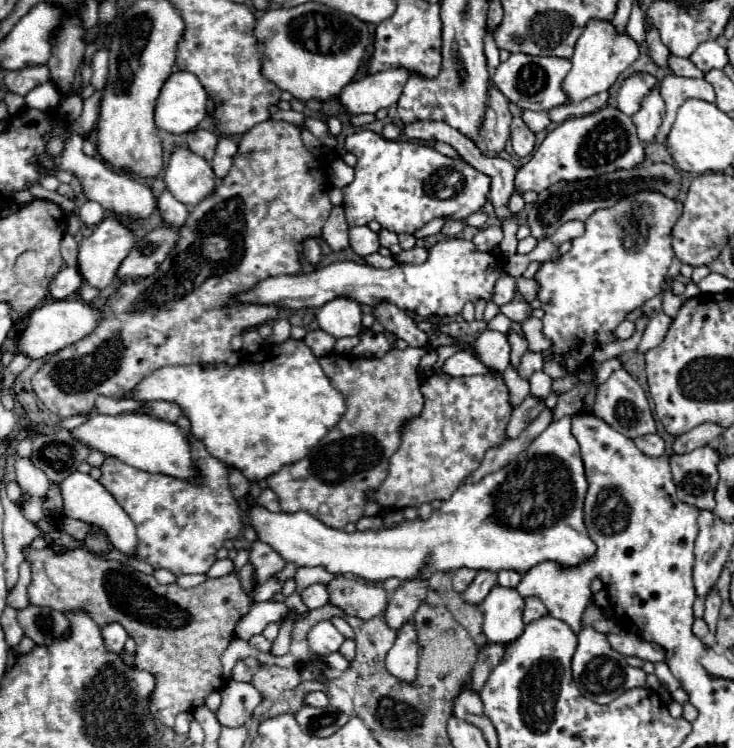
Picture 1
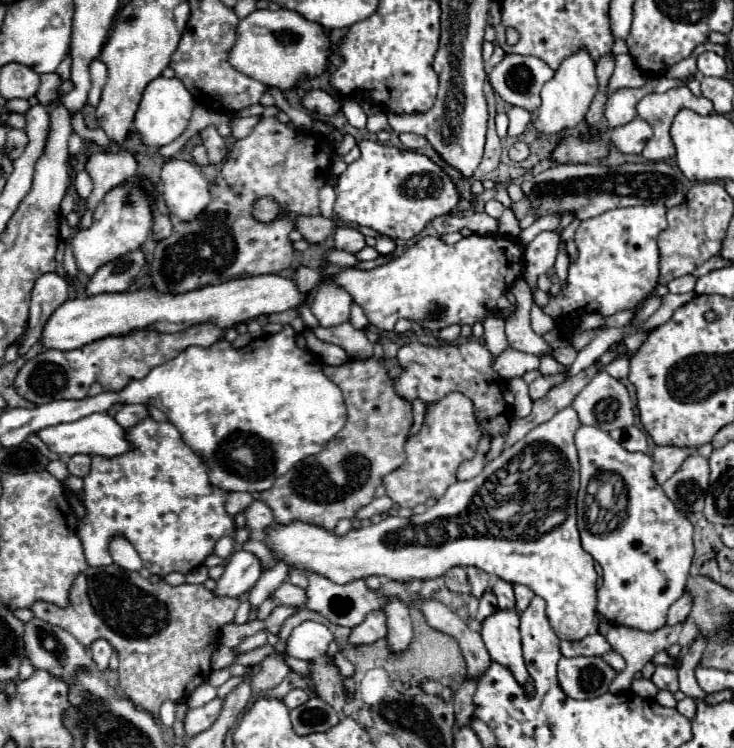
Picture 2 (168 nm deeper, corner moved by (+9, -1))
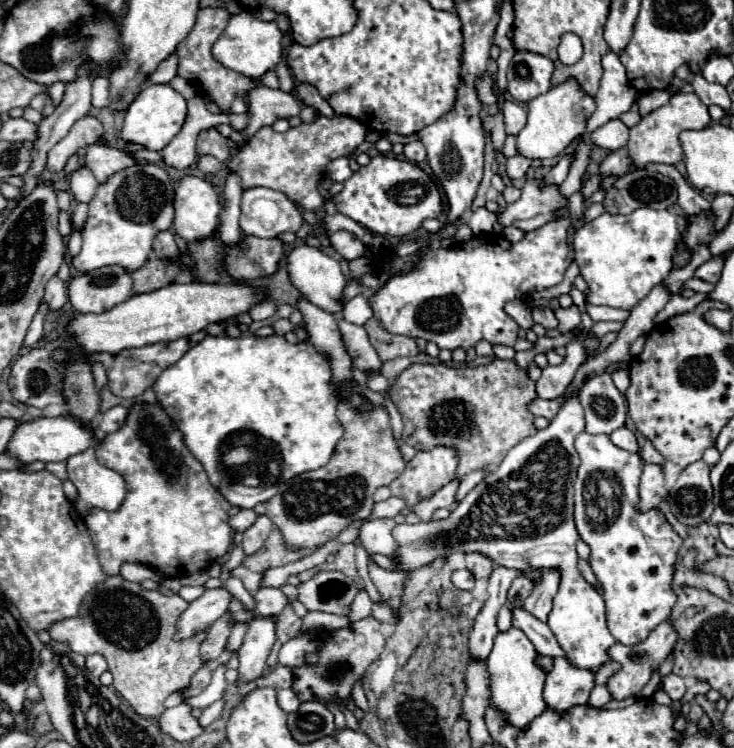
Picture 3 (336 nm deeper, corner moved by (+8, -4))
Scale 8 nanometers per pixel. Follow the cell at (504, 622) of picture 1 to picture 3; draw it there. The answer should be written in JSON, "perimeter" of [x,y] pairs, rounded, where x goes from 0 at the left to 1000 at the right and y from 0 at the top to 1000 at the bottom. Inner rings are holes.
{"perimeter":[[[696,840],[693,845],[680,845],[674,853],[672,872],[663,882],[666,896],[666,920],[669,920],[669,944],[691,955],[691,965],[707,976],[718,976],[726,960],[740,955],[745,941],[740,939],[740,914],[745,898],[732,890],[734,872],[715,850],[713,842]]]}

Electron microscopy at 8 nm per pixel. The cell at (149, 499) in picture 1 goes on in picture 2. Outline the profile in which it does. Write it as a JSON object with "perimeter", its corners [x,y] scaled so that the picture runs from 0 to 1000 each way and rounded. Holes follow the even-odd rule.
{"perimeter":[[[202,557],[185,571],[174,574],[174,590],[180,592],[177,606],[153,614],[125,611],[125,627],[114,638],[112,667],[117,675],[117,689],[106,699],[106,718],[112,721],[117,750],[123,758],[150,755],[147,723],[153,715],[169,715],[183,729],[204,766],[223,771],[234,763],[243,763],[253,769],[272,758],[283,742],[289,742],[300,718],[316,718],[322,713],[319,691],[308,689],[305,680],[311,659],[286,646],[281,619],[275,619],[275,614],[248,590],[234,566],[213,566]]]}

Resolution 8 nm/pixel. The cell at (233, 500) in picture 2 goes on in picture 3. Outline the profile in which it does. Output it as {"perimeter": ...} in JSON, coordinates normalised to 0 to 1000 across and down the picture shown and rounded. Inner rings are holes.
{"perimeter":[[[315,679],[312,682],[312,703],[320,711],[334,711],[339,703],[347,701],[350,687],[345,682],[334,682],[334,679]]]}

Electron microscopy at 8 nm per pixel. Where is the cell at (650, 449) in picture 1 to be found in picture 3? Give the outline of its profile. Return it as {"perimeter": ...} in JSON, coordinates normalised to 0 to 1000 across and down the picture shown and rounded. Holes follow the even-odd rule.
{"perimeter":[[[841,572],[835,580],[832,580],[832,588],[838,596],[849,599],[849,602],[857,602],[857,604],[868,604],[871,596],[868,596],[868,586],[865,580],[857,575],[857,572]]]}

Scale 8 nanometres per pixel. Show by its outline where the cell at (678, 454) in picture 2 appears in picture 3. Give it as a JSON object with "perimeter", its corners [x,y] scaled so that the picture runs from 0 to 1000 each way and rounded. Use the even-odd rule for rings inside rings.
{"perimeter":[[[879,620],[873,644],[871,644],[871,671],[865,674],[865,682],[871,684],[890,682],[906,666],[909,666],[909,652],[906,652],[906,636],[903,636],[901,623]]]}

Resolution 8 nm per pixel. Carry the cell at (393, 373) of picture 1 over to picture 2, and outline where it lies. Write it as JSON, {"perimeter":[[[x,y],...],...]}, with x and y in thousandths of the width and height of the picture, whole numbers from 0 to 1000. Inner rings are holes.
{"perimeter":[[[480,480],[460,491],[439,488],[439,496],[466,520],[474,547],[471,571],[441,603],[420,614],[420,627],[406,638],[403,627],[381,635],[368,656],[357,656],[354,667],[371,680],[376,699],[409,694],[452,710],[463,694],[480,694],[490,678],[501,675],[520,638],[550,619],[550,592],[564,563],[561,539],[537,523],[537,507],[529,504],[523,480]]]}

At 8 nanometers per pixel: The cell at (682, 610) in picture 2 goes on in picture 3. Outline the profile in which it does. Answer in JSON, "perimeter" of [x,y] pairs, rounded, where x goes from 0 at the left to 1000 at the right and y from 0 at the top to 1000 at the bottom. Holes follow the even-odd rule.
{"perimeter":[[[901,832],[876,858],[860,864],[849,864],[849,861],[838,861],[830,869],[830,877],[846,888],[846,896],[838,898],[830,909],[827,909],[827,920],[832,925],[835,936],[851,936],[857,930],[865,930],[873,925],[873,920],[884,912],[887,901],[901,890],[901,885],[914,874],[917,861],[922,858],[922,845],[911,837],[911,832]],[[862,877],[862,880],[860,880]]]}

